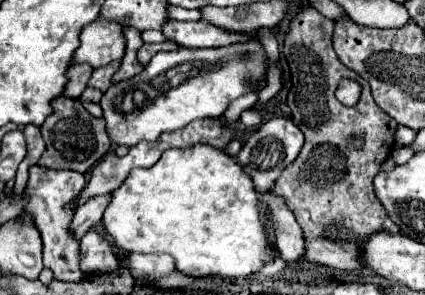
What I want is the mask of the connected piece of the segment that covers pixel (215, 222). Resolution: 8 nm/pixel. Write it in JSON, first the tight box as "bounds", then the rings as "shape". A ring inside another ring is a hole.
{"bounds":[102,144,272,278],"shape":[[[196,144],[186,150],[166,150],[158,164],[152,168],[136,168],[122,182],[120,188],[110,192],[112,200],[104,210],[102,226],[112,238],[114,246],[124,252],[142,254],[170,254],[176,268],[192,276],[220,276],[220,278],[250,278],[258,268],[272,260],[266,242],[262,220],[258,214],[258,194],[252,180],[244,174],[236,158],[224,150],[208,144]]]}

